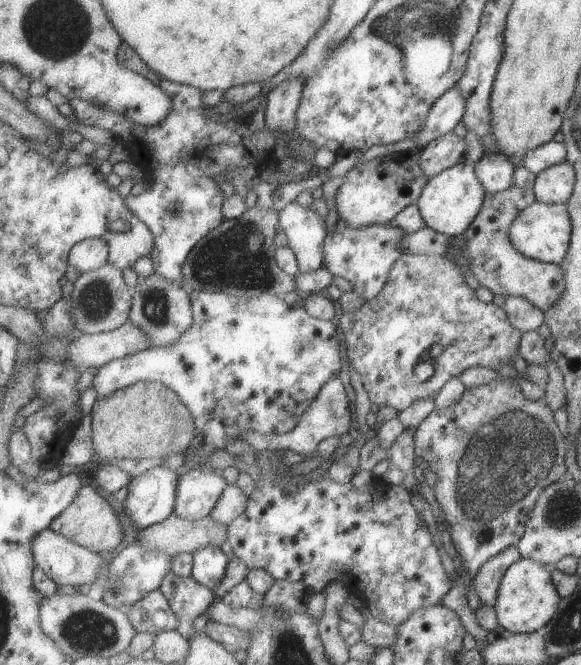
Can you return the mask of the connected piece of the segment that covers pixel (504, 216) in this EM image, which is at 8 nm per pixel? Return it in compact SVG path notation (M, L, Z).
M512 186L503 192L485 192L483 208L473 220L473 224L465 230L468 242L461 248L451 247L451 239L429 226L424 229L407 233L404 238L405 253L414 255L446 256L460 266L460 271L471 272L479 280L480 285L486 286L494 294L506 297L527 297L547 314L559 302L559 297L565 291L565 277L562 268L557 263L546 263L525 256L513 244L510 228L522 210L529 208L537 201L534 189L524 189Z

